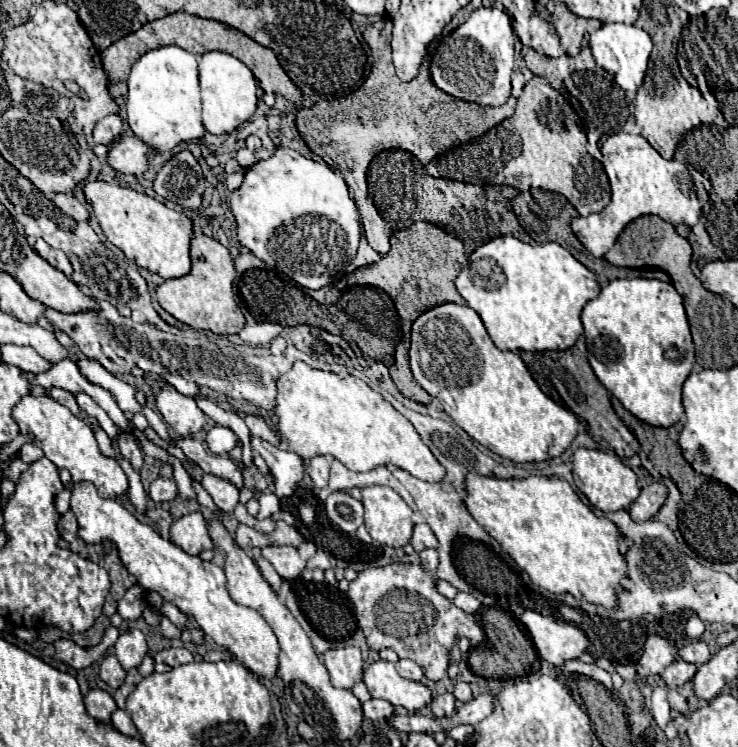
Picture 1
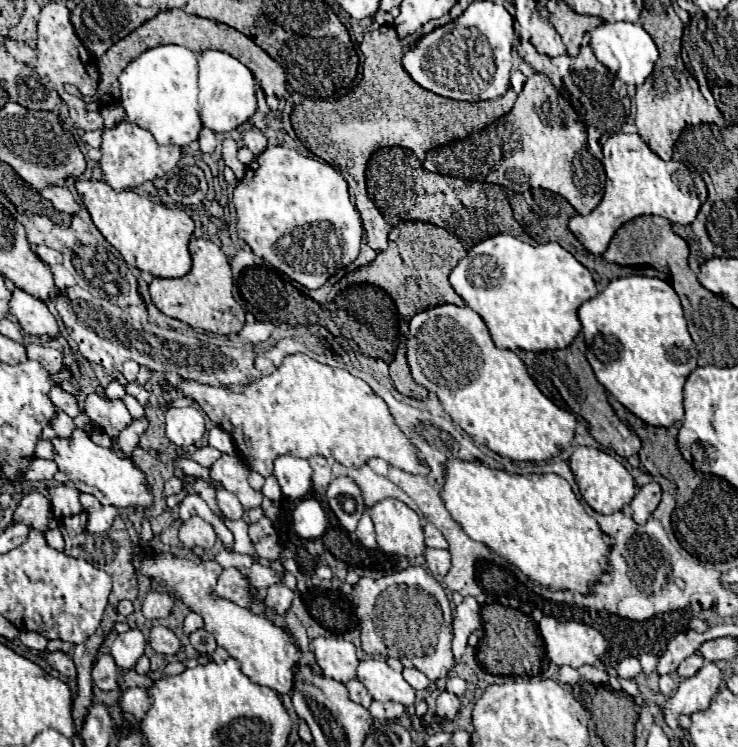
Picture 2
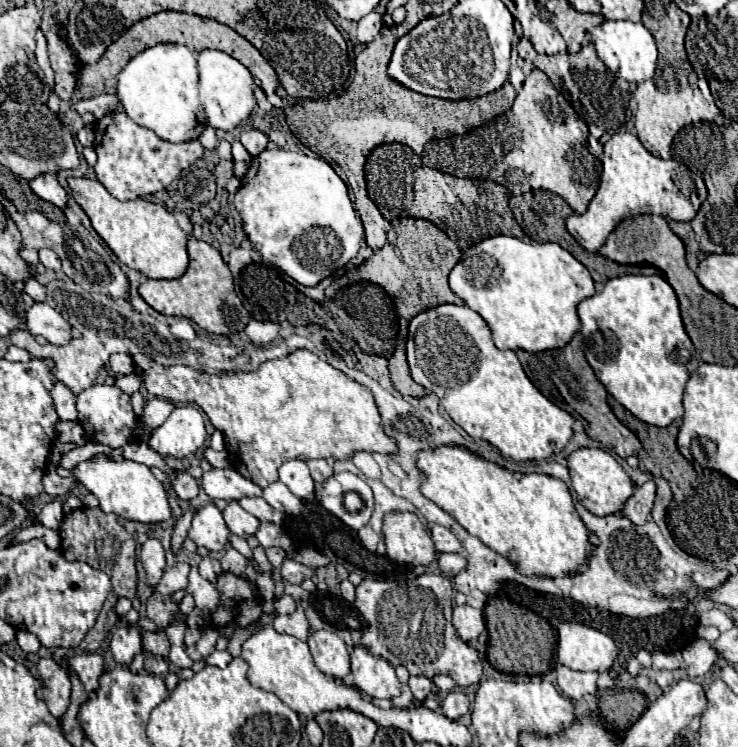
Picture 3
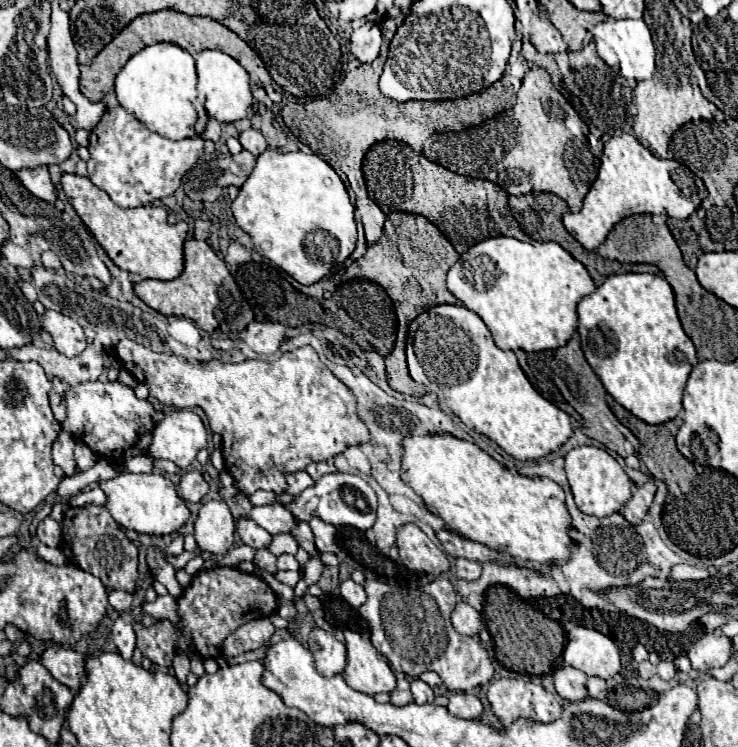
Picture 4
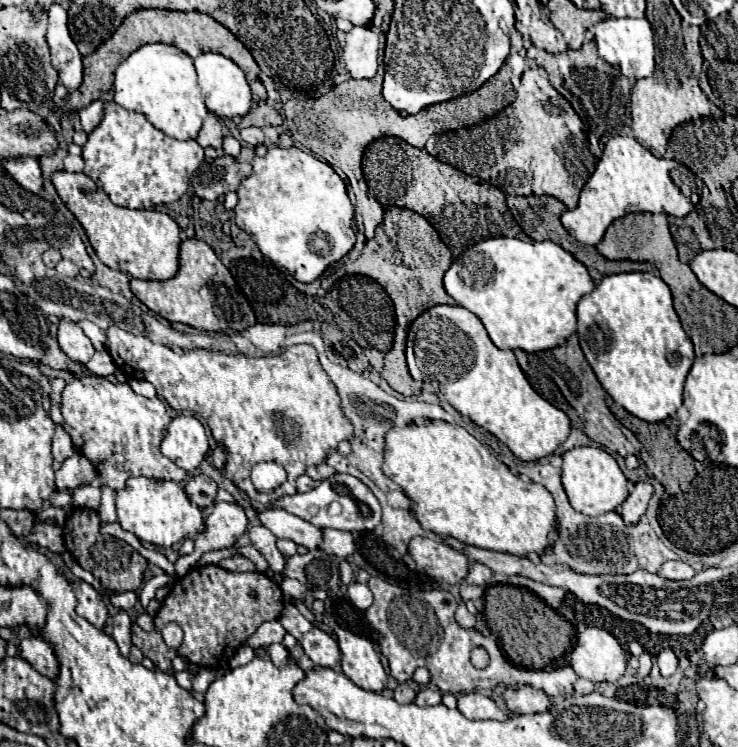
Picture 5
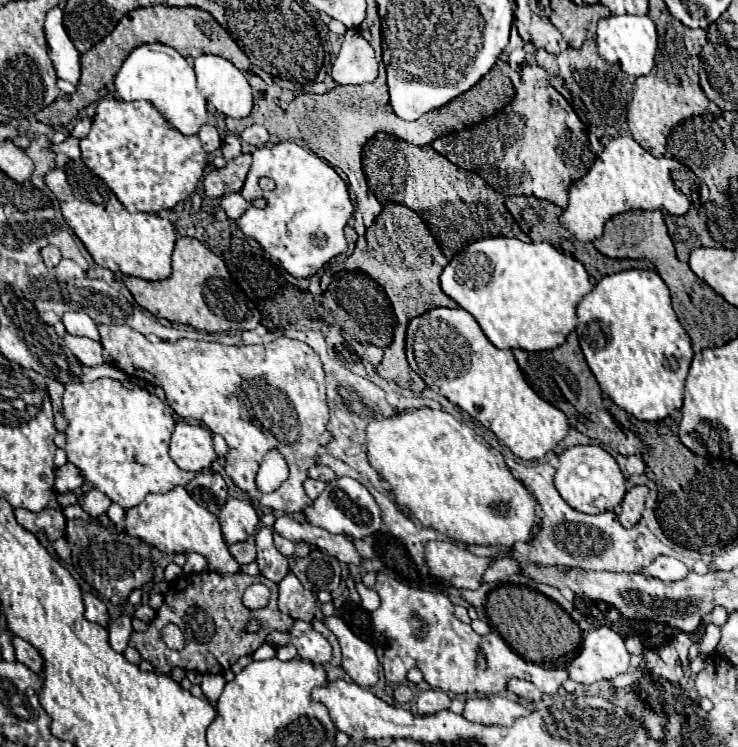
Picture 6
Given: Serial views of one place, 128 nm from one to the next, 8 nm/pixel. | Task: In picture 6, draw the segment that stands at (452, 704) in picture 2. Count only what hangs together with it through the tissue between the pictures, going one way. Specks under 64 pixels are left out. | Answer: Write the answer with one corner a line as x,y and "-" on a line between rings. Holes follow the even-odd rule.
502,694
468,698
462,712
462,716
470,722
500,724
500,726
512,726
516,718
526,716
526,714
528,710
524,706
520,706
516,700
506,698

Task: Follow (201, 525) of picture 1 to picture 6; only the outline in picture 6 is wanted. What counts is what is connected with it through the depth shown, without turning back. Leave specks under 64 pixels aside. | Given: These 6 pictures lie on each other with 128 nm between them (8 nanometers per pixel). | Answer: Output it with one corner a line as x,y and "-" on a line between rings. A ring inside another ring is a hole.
238,498
226,500
224,508
218,514
218,520
224,532
226,544
236,544
246,540
250,534
254,534
258,526
258,514
252,508
252,504

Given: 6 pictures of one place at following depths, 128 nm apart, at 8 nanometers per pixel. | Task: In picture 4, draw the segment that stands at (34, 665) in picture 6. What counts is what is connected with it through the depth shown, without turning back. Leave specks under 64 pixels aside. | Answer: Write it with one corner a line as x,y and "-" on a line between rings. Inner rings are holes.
54,646
44,650
40,662
48,668
48,672
62,684
66,684
72,692
84,686
86,680
86,654
78,654
74,650

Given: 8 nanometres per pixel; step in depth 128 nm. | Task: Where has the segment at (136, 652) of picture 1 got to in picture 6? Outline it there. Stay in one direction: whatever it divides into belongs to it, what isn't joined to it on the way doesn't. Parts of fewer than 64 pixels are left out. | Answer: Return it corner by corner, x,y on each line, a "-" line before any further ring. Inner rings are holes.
118,616
108,624
108,634
110,634
110,646
116,652
124,652
132,634
132,618
130,616

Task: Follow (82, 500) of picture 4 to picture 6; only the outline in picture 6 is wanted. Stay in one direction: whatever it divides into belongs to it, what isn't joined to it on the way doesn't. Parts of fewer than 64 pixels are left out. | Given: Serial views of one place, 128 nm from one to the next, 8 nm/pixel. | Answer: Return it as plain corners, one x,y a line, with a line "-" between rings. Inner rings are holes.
112,502
110,508
106,510
106,516
108,516
110,522
114,522
116,526
122,526
122,522
124,522
124,514
126,514
126,510
120,508
120,504
116,504
116,502

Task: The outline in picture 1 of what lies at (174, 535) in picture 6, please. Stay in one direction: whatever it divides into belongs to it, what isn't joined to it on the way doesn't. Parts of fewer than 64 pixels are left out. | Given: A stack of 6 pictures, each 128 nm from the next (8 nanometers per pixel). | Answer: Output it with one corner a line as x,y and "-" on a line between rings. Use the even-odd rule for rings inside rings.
30,392
28,396
24,396
24,400
20,400
16,408
12,408
12,418
16,420
22,434
30,434
32,438
30,442
38,446
46,458
50,458
58,468
70,470
74,482
82,482
82,480
92,482
98,494
104,498
114,498
128,490
126,474
122,472
116,460
100,454
92,428
84,420
74,416
68,408
52,400
48,394
34,396

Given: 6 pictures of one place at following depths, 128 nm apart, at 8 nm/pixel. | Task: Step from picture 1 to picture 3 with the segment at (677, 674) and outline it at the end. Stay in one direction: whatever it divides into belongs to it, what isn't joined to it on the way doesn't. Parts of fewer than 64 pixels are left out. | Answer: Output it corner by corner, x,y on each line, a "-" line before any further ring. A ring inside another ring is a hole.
696,638
682,650
682,660
684,660
684,670
690,678
706,674
712,664
718,660
716,650
702,638

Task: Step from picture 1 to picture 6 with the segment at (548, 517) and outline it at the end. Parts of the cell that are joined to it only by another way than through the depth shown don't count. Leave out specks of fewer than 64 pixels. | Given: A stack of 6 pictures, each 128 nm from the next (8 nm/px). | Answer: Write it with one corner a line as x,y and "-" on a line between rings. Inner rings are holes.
418,408
394,418
374,420
368,424
366,442
368,462
390,484
398,508
422,526
434,528
436,532
464,544
512,548
516,542
532,540
536,530
536,498
512,476
498,450
448,412

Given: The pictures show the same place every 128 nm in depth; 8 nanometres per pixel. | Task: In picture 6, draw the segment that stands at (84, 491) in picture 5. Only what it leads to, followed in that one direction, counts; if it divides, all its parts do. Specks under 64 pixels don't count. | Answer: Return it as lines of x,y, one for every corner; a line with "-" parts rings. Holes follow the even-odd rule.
90,488
90,490
86,490
86,492
80,492
76,498
78,498
78,504
80,504
90,516
100,516
100,514
104,514
104,512
108,510
110,502
112,502
112,500
108,500
108,496
104,496
102,492
96,492
96,488

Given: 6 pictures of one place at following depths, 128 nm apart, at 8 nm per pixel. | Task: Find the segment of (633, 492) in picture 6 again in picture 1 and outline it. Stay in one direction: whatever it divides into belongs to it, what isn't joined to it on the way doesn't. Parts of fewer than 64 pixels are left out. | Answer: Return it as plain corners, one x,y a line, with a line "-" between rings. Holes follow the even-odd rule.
660,482
648,484
642,488
640,496
636,498
636,502
630,508
630,516
634,522
646,522
650,518
654,518
658,514
658,510
662,508
662,504
668,498
668,488

